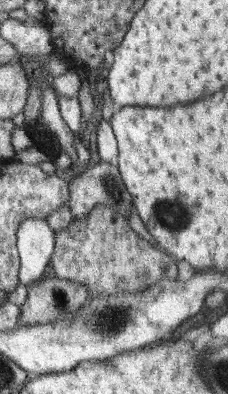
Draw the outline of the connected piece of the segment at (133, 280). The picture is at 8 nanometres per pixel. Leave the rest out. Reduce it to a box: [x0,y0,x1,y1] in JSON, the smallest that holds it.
[52,205,177,294]

